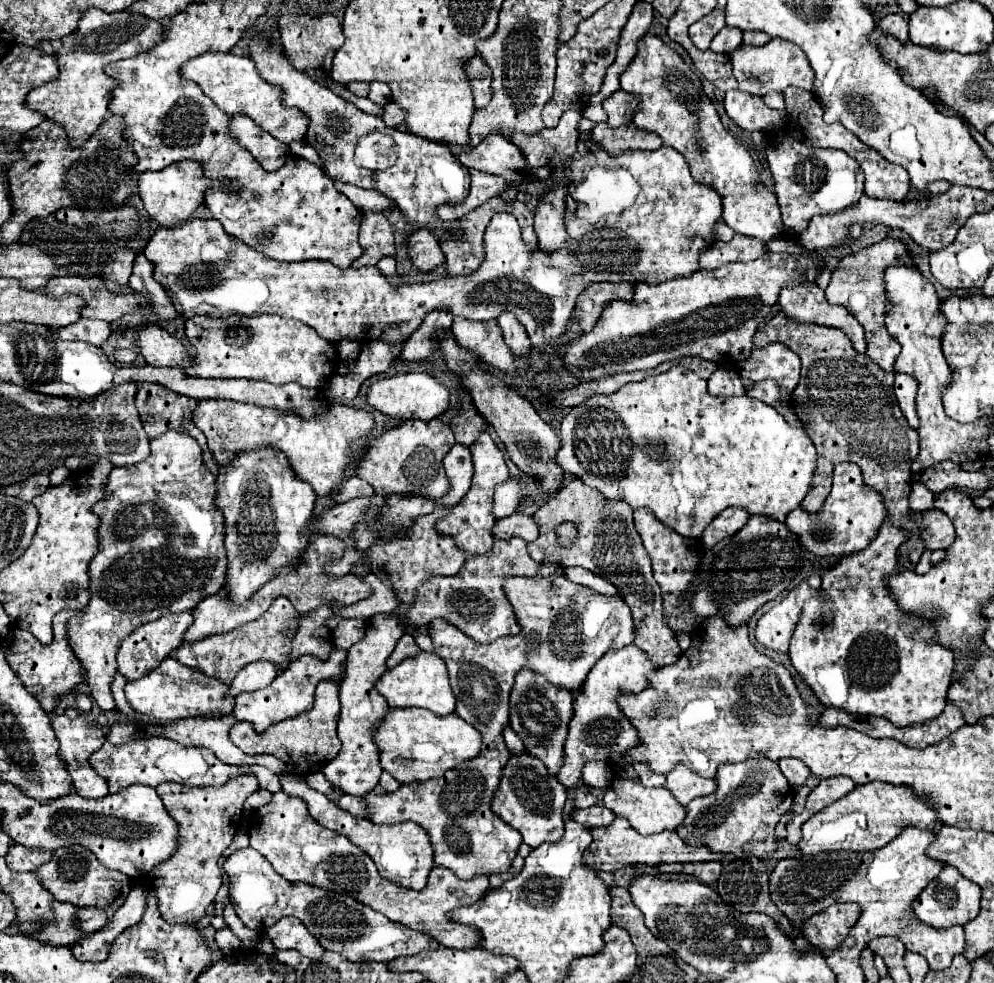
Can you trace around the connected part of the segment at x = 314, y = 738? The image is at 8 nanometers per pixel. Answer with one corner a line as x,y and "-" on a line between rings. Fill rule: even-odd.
343,676
333,680
323,680
323,684
317,684
315,690
315,704
307,712
287,718
279,724
273,724
267,728
265,734
257,734
251,724
237,722
231,726
231,742
239,746
247,754
273,754
281,758
287,764
289,774
307,776
315,772
319,766
327,764
331,758
335,758
341,750
341,740
337,738
337,720
339,720
339,684

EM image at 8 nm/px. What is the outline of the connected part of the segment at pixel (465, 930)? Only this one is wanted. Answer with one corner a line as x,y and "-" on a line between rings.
275,792
271,802
255,812
255,818
249,826
249,838
251,848
259,850
285,880
307,882
325,890
343,892
371,906
375,912
381,912
393,922
433,936
439,944
447,948
481,948
479,930
449,920
449,914
459,906
469,906
481,900
489,892
487,876
459,880
451,870
435,866
423,890
411,890
387,882
379,876
373,860
365,852
361,852
345,836
319,826
309,816
301,798
291,798
283,792

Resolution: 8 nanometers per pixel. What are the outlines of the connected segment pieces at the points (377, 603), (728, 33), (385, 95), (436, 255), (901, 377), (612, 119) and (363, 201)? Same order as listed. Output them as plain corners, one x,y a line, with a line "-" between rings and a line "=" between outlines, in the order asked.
367,574
367,576
359,576
361,580
365,580
371,588
373,588
373,594
361,602
355,602
351,608
345,610
345,614
339,614
341,618
361,618
361,620
367,620
371,618
373,614
379,614
379,612
391,612
399,606
399,600
395,598
393,590
389,586
385,586
375,574
=
723,28
711,40
711,50
721,52
721,54
733,54
741,46
741,36
743,32
737,28
=
369,82
369,86
371,86
371,92
369,92
369,98
373,100
373,102
377,102
377,104
387,104
389,100
391,100
391,90
389,90
389,86
387,84
383,84
383,82
=
417,230
411,238
409,238
409,244
411,244
411,250
409,250
409,256
413,260
413,264
423,270
423,272
429,272
433,268
437,268
439,264
443,264
445,256
439,248
439,242
437,238
429,232
429,230
=
895,374
895,384
893,384
893,392
897,396
899,408
903,412
903,416
907,418
909,426
913,430
919,428
919,416
915,410
915,396
917,396
917,380
907,376
907,374
=
623,90
613,92
607,100
603,100
603,108
607,112
607,124
611,128
617,128
619,124
627,124
631,122
635,108
637,108
637,96
631,96
=
329,176
335,184
335,188
339,188
339,192
343,192
359,210
375,210
375,212
383,212
387,206
393,206
391,200
383,198
377,190
363,190
355,184
343,184
339,180
335,180
333,176

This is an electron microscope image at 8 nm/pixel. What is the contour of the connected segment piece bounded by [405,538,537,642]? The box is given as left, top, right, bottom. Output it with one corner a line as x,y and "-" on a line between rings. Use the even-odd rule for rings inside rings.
523,538
497,540
487,554
469,556
467,564
455,576
431,576
431,580
419,584
415,600
405,614
405,622
413,628
423,630
433,620
441,618
477,642
493,642
501,636
517,634
519,626
513,608
503,594
501,582
503,576
521,572
523,568
531,568
531,576
535,576
537,572
537,562
531,560
527,552
527,542

